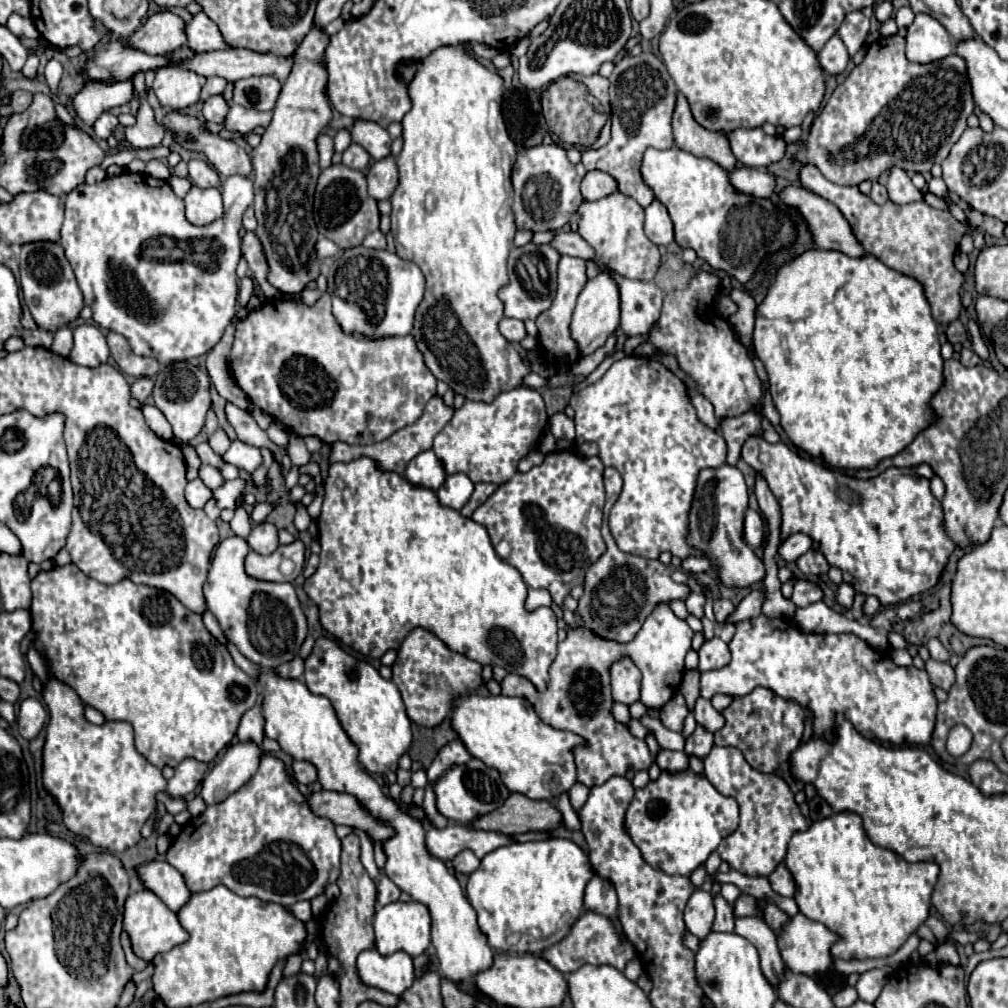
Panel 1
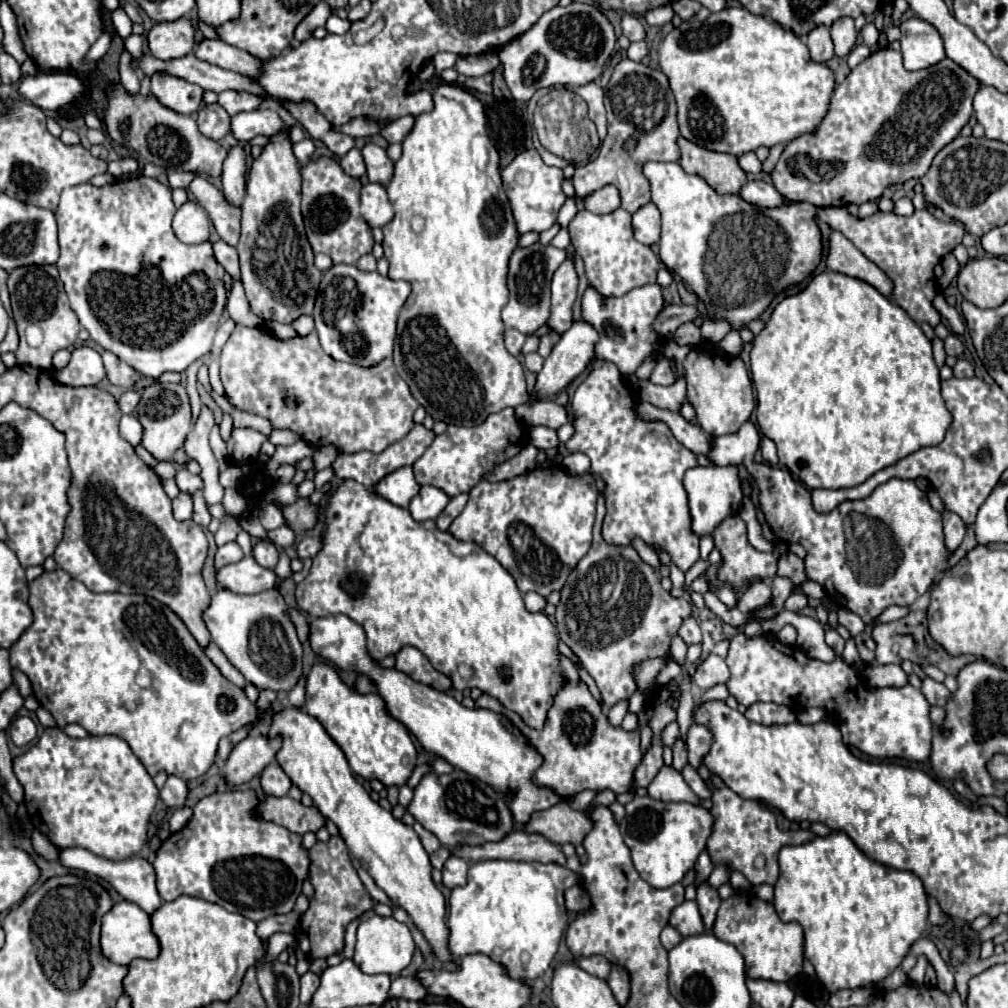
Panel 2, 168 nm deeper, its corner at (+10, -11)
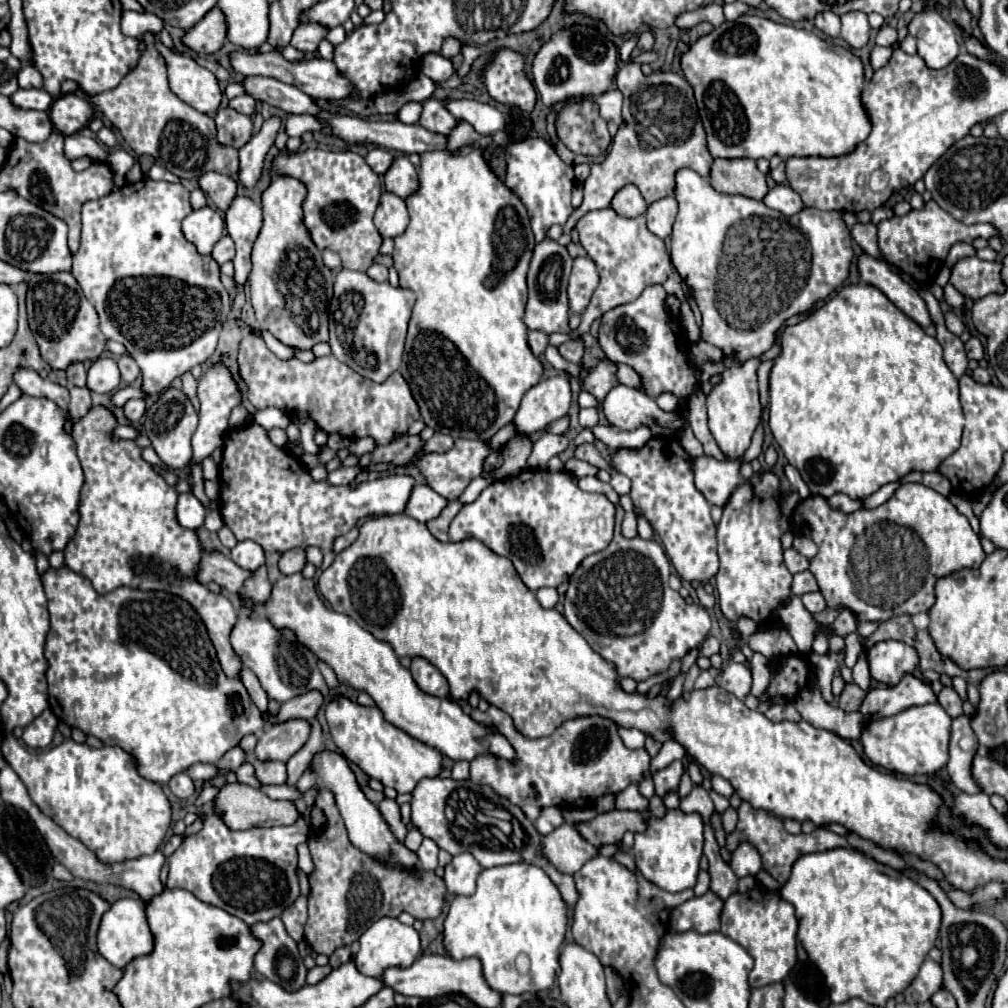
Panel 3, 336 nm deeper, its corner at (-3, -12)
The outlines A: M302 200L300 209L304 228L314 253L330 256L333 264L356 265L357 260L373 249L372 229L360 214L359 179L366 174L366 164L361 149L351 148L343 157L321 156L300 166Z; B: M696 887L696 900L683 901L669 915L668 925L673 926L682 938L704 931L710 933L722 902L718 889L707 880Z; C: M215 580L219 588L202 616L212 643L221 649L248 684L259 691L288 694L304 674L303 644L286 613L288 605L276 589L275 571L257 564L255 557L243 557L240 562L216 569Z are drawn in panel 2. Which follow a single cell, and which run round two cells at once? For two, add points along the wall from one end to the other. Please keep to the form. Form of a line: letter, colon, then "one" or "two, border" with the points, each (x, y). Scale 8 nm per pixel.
A: two, border (337, 158), (338, 164), (346, 172), (359, 178)
B: two, border (696, 900), (700, 915), (705, 930)
C: two, border (219, 588), (224, 588), (237, 594), (253, 594), (269, 588), (275, 588)

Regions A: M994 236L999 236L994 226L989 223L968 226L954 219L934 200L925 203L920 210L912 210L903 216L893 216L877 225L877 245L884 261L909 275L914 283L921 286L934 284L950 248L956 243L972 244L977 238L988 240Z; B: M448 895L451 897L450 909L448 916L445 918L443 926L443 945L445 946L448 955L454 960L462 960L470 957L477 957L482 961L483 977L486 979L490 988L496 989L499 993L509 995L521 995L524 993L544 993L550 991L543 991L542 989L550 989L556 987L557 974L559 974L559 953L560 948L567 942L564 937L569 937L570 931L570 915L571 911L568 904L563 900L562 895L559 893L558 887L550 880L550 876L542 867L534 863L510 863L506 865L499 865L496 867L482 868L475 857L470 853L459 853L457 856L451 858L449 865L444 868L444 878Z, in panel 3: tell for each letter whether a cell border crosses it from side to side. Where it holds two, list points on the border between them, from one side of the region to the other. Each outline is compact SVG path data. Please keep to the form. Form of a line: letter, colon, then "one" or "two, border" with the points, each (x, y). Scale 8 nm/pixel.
A: one
B: two, border (483, 868), (477, 875), (475, 889), (472, 894), (456, 894), (451, 897)

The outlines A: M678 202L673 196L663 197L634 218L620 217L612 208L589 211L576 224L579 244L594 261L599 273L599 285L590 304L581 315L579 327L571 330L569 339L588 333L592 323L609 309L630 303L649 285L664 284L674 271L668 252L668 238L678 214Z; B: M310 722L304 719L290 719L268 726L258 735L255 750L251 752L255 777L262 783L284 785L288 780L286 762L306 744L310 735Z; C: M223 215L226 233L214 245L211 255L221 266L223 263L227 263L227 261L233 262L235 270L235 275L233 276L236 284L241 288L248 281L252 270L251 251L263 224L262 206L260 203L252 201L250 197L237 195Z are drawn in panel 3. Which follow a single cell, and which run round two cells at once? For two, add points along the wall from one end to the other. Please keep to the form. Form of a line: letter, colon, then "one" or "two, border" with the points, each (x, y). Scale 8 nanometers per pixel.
A: two, border (642, 214), (645, 216), (647, 228), (653, 234), (666, 241)
B: two, border (252, 757), (258, 760), (282, 760), (285, 762)
C: two, border (225, 233), (233, 240), (233, 261)

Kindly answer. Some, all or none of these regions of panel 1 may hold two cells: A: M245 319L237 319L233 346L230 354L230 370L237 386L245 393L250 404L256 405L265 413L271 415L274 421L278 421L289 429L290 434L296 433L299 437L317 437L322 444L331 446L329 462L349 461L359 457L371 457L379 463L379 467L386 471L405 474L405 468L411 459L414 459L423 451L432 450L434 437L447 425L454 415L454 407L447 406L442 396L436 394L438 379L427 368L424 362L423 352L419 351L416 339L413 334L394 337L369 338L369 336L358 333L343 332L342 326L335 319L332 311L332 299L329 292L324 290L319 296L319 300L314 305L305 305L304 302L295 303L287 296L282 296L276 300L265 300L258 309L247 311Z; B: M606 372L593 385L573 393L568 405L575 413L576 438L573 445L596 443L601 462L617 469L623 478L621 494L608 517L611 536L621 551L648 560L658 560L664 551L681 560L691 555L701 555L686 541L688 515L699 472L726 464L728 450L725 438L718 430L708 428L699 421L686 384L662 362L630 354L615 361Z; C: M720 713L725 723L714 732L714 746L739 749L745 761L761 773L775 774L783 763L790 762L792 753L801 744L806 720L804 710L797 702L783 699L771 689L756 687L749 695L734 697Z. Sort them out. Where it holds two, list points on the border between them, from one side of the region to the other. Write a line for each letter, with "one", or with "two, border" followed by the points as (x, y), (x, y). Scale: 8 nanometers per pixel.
A: two, border (436, 394), (424, 405), (416, 420), (383, 440), (364, 445), (337, 440), (330, 445)
B: one
C: one

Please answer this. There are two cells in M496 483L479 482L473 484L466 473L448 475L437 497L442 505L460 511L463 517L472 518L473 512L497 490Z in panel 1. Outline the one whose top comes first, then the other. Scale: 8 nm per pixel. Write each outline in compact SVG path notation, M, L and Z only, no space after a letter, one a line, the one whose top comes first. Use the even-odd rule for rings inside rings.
M454 473L448 475L436 493L442 505L461 512L464 505L470 501L474 490L475 484L466 473Z
M479 482L475 484L473 495L471 495L470 501L461 509L461 515L463 515L463 517L472 518L473 512L479 506L483 505L483 503L495 493L497 488L498 485L496 483Z

